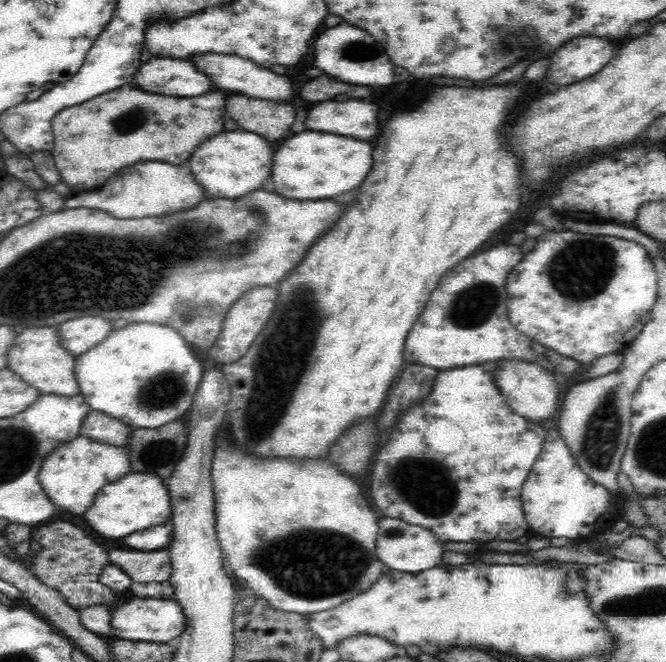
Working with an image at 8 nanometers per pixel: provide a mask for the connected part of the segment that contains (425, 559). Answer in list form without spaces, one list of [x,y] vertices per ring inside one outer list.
[[[396,518],[380,520],[376,536],[376,555],[388,570],[394,569],[399,573],[422,572],[430,566],[441,566],[442,554],[442,542],[431,530],[422,526],[410,526]]]

